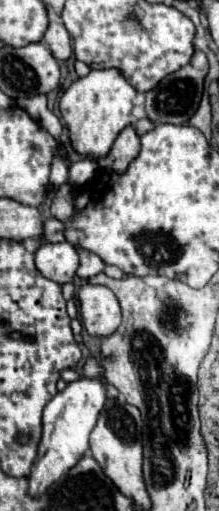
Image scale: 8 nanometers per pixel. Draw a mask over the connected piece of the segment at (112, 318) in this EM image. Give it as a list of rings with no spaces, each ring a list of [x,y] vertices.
[[[85,284],[77,292],[79,316],[89,336],[109,336],[121,324],[117,296],[107,286]]]

